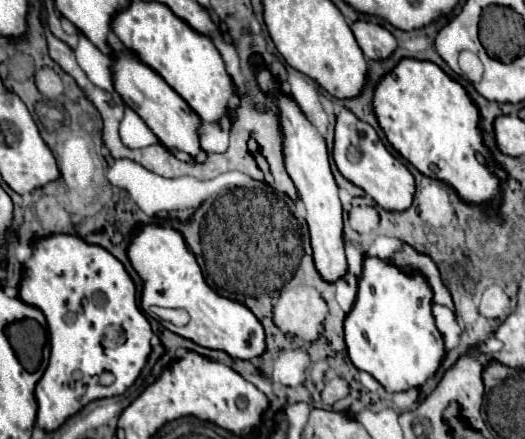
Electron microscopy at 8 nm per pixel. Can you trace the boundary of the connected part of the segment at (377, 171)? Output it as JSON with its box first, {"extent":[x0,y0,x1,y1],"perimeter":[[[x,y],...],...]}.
{"extent":[332,108,414,210],"perimeter":[[[340,108],[336,114],[336,126],[334,126],[334,148],[332,156],[336,162],[336,168],[342,172],[346,180],[362,188],[370,198],[376,200],[386,210],[398,210],[410,206],[414,196],[414,178],[408,172],[408,168],[398,162],[382,144],[374,128],[362,120],[358,120],[348,108]]]}

